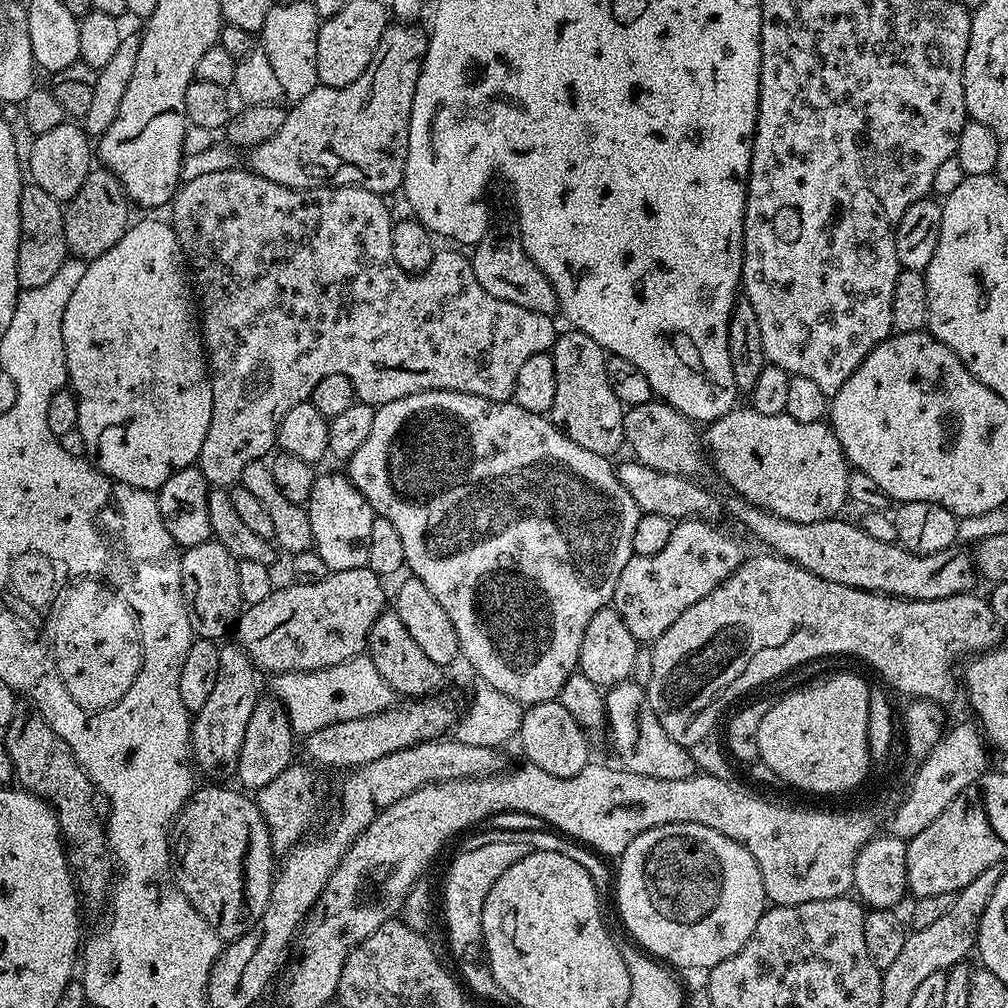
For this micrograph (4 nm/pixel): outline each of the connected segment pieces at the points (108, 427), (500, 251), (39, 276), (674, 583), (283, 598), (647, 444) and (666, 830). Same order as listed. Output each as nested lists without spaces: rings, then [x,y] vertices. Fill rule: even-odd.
[[[140,220],[136,224],[135,221],[128,227],[126,234],[122,234],[122,238],[113,248],[106,250],[106,254],[102,254],[85,267],[82,282],[78,282],[78,290],[74,290],[74,295],[70,298],[70,306],[66,306],[64,311],[62,338],[66,350],[70,388],[76,393],[78,402],[78,422],[76,423],[78,436],[84,439],[85,446],[92,451],[90,456],[97,470],[107,474],[117,484],[159,490],[174,473],[193,467],[199,461],[202,442],[206,442],[206,434],[210,430],[216,398],[214,384],[210,379],[210,364],[206,359],[202,320],[198,315],[198,300],[194,295],[189,273],[182,263],[180,243],[171,223],[164,221],[163,224],[160,220]]]
[[[485,238],[475,245],[470,252],[474,278],[478,278],[486,294],[494,294],[494,298],[502,302],[514,302],[514,306],[526,306],[526,310],[555,317],[560,303],[554,286],[550,286],[546,274],[542,274],[542,270],[538,270],[536,263],[524,253],[523,244],[512,240]]]
[[[29,183],[20,199],[20,245],[18,246],[18,282],[21,289],[46,286],[70,259],[66,230],[64,229],[64,208],[61,201],[50,198],[46,190]]]
[[[682,520],[673,527],[670,542],[653,556],[633,554],[616,583],[612,604],[616,613],[626,622],[630,634],[637,642],[654,642],[690,606],[702,602],[746,559],[744,548],[728,532],[719,528],[719,523],[706,520]]]
[[[362,566],[355,568],[354,570],[344,570],[333,572],[325,578],[324,581],[316,582],[313,585],[302,585],[298,583],[291,583],[290,586],[286,586],[282,589],[273,589],[269,598],[266,598],[263,602],[249,605],[240,615],[237,621],[236,635],[238,634],[237,641],[240,646],[248,653],[253,663],[257,666],[257,669],[268,672],[285,672],[285,674],[291,674],[294,672],[313,672],[318,669],[326,669],[330,666],[341,664],[344,661],[351,660],[355,656],[361,655],[367,647],[368,639],[372,633],[374,622],[378,617],[386,610],[386,590],[383,586],[385,584],[383,579],[377,575],[372,568]]]
[[[652,399],[642,406],[628,408],[624,414],[624,438],[631,455],[640,463],[666,474],[678,474],[689,478],[700,478],[706,468],[706,452],[702,447],[702,436],[696,433],[697,425],[688,417],[674,410],[659,399]]]
[[[667,824],[666,826],[658,826],[654,830],[646,830],[642,834],[638,834],[638,838],[634,838],[634,842],[630,842],[630,846],[626,846],[626,850],[618,857],[618,864],[620,864],[620,869],[617,870],[616,868],[614,872],[614,891],[616,890],[615,911],[619,913],[619,918],[631,939],[644,952],[672,966],[677,964],[680,968],[704,968],[703,970],[710,970],[718,962],[738,954],[738,950],[742,950],[742,946],[746,946],[750,934],[754,934],[754,926],[758,926],[758,918],[762,918],[766,907],[762,874],[758,870],[758,862],[754,862],[752,855],[741,844],[726,838],[726,834],[722,834],[710,826]]]

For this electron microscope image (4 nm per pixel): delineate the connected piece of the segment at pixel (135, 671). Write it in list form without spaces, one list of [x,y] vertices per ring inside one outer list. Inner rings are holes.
[[[100,573],[84,576],[74,584],[68,584],[68,578],[60,578],[60,588],[46,604],[32,602],[30,606],[34,612],[48,614],[46,638],[52,646],[48,659],[66,687],[66,698],[74,698],[94,718],[125,705],[128,692],[143,677],[145,648],[137,611],[126,602],[116,583]]]

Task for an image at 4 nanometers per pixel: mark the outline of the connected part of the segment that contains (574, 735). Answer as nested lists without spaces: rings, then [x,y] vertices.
[[[559,699],[547,700],[531,705],[522,718],[518,744],[524,747],[527,763],[554,774],[554,778],[574,778],[590,763],[588,757],[589,733],[580,727],[580,723],[562,706]]]

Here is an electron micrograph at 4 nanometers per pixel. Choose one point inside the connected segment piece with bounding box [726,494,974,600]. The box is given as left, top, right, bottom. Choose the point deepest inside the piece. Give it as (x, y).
(835, 549)

